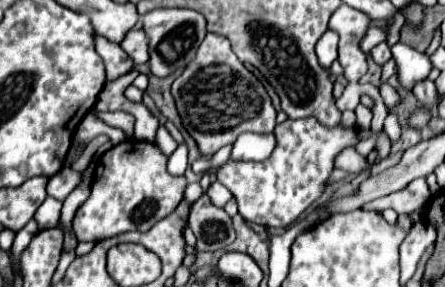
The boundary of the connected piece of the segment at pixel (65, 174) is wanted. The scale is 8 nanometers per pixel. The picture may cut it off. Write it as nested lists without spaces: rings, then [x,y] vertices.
[[[64,167],[54,177],[48,179],[46,191],[48,191],[50,197],[54,197],[58,201],[64,201],[78,183],[80,183],[80,173],[72,171],[70,167]]]

